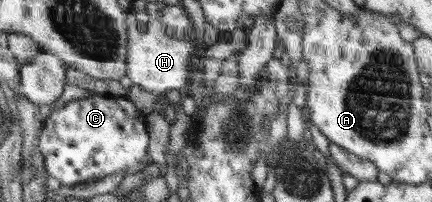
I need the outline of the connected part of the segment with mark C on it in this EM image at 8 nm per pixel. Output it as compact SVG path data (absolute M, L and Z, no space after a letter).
M94 93L87 98L72 100L57 111L52 111L44 120L44 125L36 142L41 154L44 156L44 167L49 175L57 178L65 186L86 183L89 180L100 180L105 176L116 172L137 174L145 168L147 162L152 162L147 158L147 126L145 126L145 116L137 112L135 104L131 108L131 102L125 98L103 98L103 94Z

